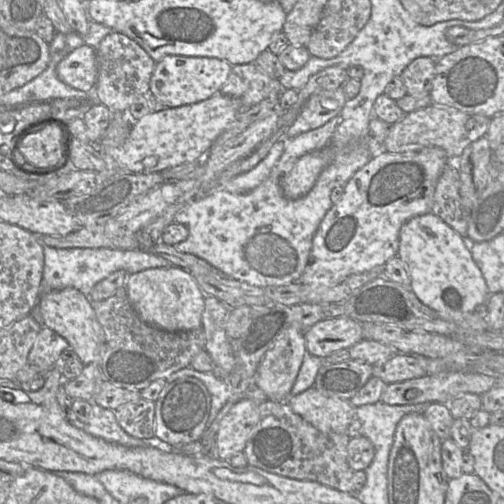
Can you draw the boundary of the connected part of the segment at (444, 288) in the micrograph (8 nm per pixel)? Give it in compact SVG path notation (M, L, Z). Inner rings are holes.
M432 212L409 219L399 232L397 256L409 275L411 289L423 304L436 311L443 319L452 322L463 319L477 306L485 304L490 294L485 279L472 258L469 243L467 237L462 237Z

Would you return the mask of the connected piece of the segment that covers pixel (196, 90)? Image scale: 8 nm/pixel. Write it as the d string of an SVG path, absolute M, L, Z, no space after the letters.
M167 55L156 62L149 91L167 108L197 103L220 92L231 73L232 65L214 57Z

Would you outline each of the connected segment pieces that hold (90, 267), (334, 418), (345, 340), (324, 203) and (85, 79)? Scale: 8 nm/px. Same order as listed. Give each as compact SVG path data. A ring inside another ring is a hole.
M44 246L44 270L40 298L46 293L65 288L75 288L89 297L97 283L117 270L125 270L129 274L134 274L150 268L167 268L170 266L172 264L168 260L143 250Z
M314 387L289 398L286 403L294 413L322 432L347 434L349 425L357 419L356 407L351 404L350 400L327 397Z
M347 316L317 322L304 332L307 352L323 358L349 349L363 340L362 323Z
M363 75L360 83L359 93L346 101L337 116L319 128L288 139L282 156L269 177L251 192L232 194L227 191L216 191L193 201L179 211L174 218L174 223L184 224L189 230L189 235L186 240L173 247L179 252L191 254L206 261L225 276L252 286L268 288L300 282L309 261L313 237L322 219L333 206L331 192L337 187L344 187L352 176L374 157L369 148L369 122L374 115L371 99L375 88L373 88L373 81L369 81L369 76L366 80ZM321 149L332 149L334 160L320 173L308 194L295 200L286 198L281 187L282 177L291 170L300 157Z
M87 44L74 49L58 63L56 72L68 86L92 93L98 77L96 49Z

